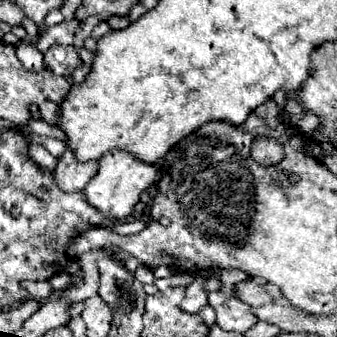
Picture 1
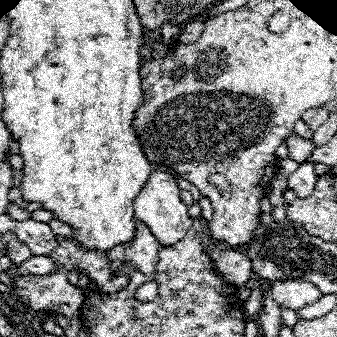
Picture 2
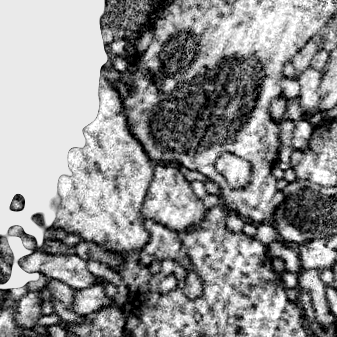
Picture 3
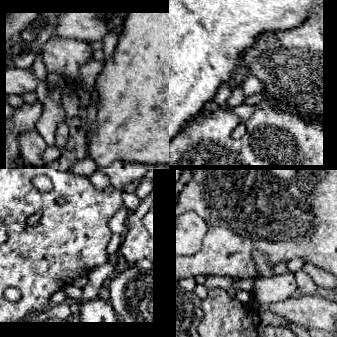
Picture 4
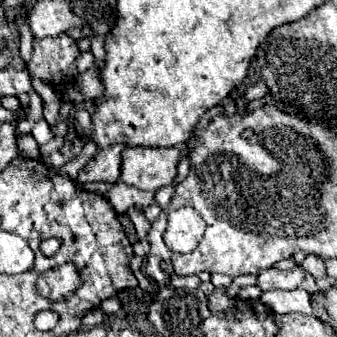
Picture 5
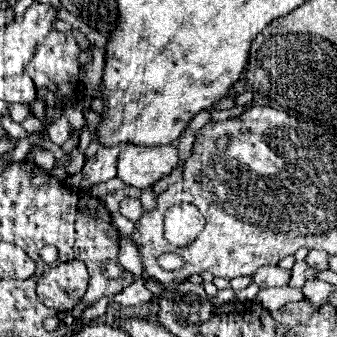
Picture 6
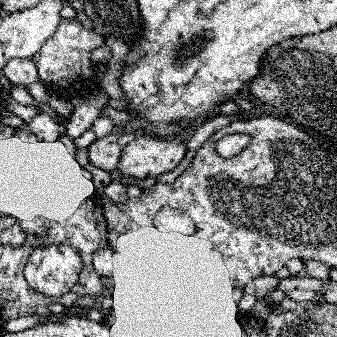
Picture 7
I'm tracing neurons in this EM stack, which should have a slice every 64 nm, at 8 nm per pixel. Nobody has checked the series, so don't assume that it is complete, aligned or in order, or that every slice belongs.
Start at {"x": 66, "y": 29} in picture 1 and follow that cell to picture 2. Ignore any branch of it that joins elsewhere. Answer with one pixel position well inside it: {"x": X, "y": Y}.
{"x": 20, "y": 252}

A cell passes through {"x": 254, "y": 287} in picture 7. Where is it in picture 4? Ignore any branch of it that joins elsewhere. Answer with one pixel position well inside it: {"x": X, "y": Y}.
{"x": 277, "y": 289}

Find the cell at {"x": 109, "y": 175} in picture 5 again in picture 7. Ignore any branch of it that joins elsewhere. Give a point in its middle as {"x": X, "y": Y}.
{"x": 105, "y": 153}

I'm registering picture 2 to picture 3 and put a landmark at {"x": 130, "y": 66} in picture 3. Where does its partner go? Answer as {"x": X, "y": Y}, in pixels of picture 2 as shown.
{"x": 168, "y": 60}

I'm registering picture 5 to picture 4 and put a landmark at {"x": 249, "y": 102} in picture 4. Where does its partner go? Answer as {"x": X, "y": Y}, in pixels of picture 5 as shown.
{"x": 257, "y": 103}

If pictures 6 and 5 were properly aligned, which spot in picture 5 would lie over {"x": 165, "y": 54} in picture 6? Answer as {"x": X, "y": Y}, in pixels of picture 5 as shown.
{"x": 167, "y": 52}

